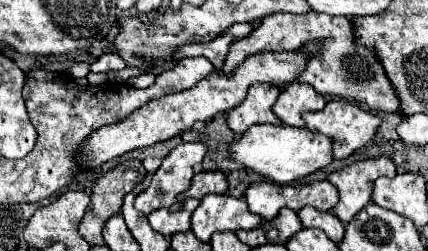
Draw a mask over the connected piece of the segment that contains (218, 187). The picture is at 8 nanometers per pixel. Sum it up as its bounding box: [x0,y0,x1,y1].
[182,170,228,200]

